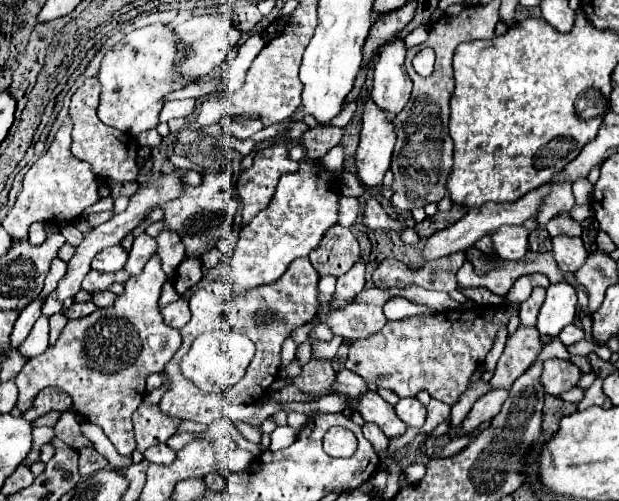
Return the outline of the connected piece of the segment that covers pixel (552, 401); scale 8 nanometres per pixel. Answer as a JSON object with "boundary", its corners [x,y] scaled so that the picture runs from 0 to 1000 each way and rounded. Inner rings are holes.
{"boundary":[[[880,790],[880,810],[877,810],[877,870],[880,878],[887,878],[887,870],[893,870],[893,862],[900,862],[900,846],[910,830],[926,826],[932,818],[932,806],[913,802],[900,790]]]}

